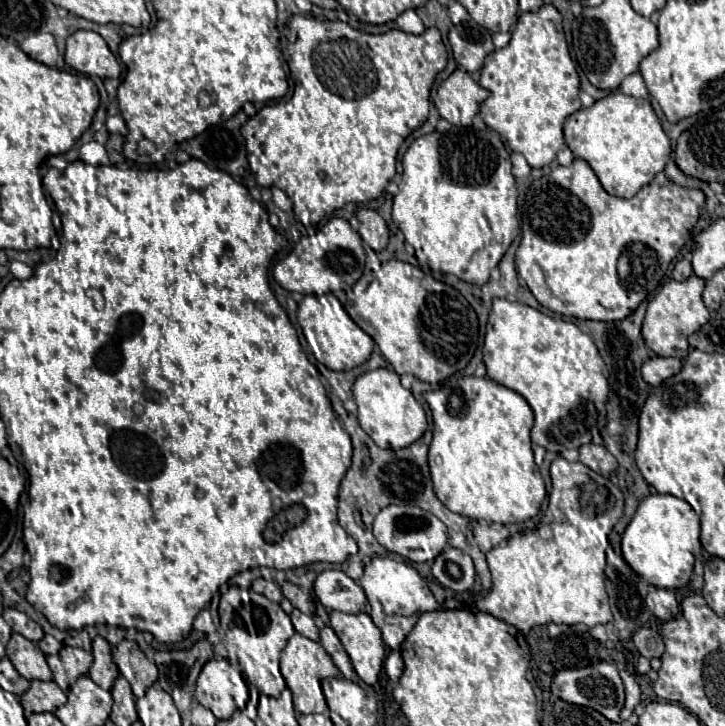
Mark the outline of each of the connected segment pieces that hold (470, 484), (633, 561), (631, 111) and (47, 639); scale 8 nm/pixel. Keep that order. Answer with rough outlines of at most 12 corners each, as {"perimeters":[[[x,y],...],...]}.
{"perimeters":[[[489,378],[425,392],[445,508],[525,522],[545,484],[527,400]],[[651,494],[623,534],[623,558],[657,588],[685,588],[699,516]],[[611,92],[563,124],[601,186],[633,198],[671,140],[649,100]],[[43,636],[37,644],[49,656],[61,650],[61,644],[53,636]]]}

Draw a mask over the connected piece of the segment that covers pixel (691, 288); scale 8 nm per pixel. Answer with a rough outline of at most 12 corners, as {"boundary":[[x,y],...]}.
{"boundary":[[669,280],[649,302],[645,344],[685,360],[709,322],[705,280]]}

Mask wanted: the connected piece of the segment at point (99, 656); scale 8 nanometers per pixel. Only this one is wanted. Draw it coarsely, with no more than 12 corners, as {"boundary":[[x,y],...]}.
{"boundary":[[105,638],[93,640],[89,676],[103,690],[111,690],[119,670]]}

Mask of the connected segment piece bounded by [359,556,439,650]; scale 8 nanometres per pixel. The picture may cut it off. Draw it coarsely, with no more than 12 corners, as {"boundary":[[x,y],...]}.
{"boundary":[[371,558],[359,584],[391,650],[439,608],[413,566]]}

